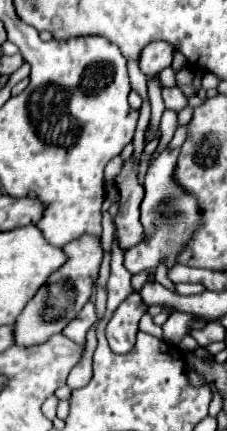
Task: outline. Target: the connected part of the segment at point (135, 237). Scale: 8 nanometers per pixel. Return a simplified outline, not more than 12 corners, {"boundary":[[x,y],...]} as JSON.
{"boundary":[[130,156],[114,180],[120,212],[114,222],[124,250],[144,240],[138,182],[140,158]]}

